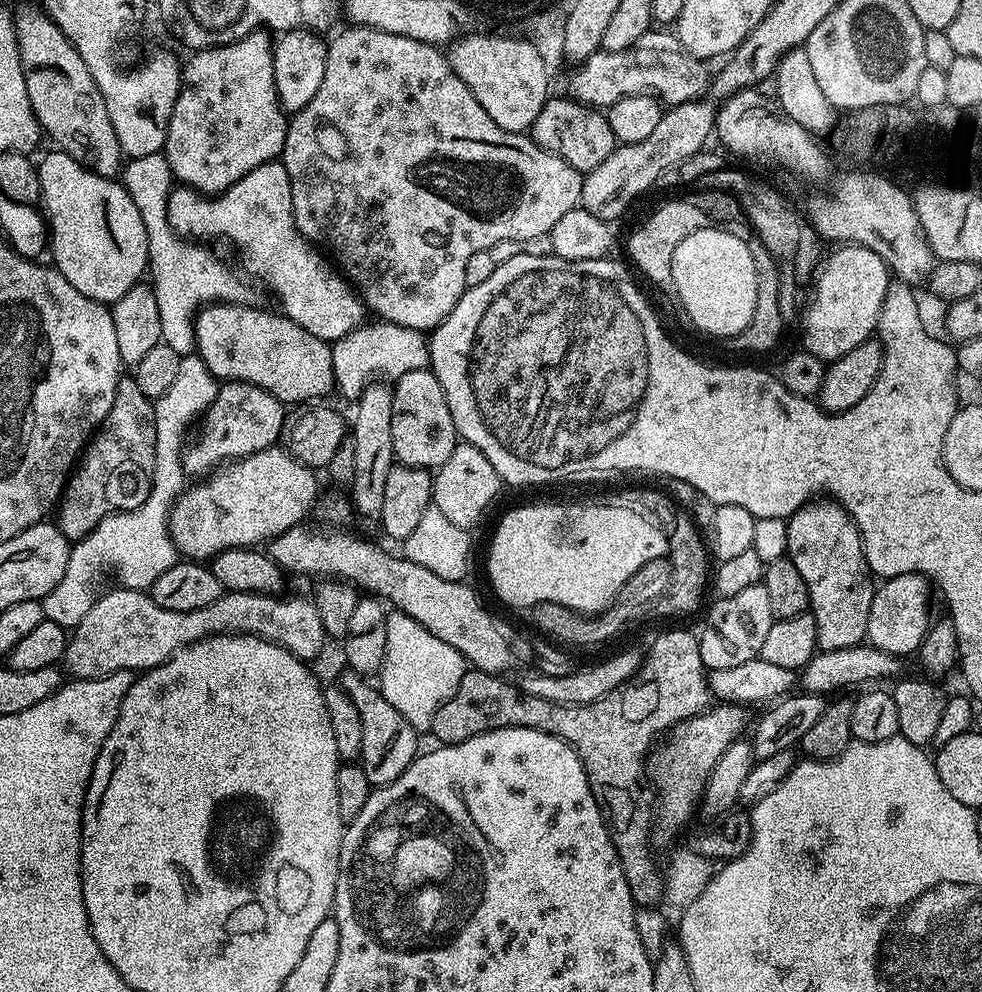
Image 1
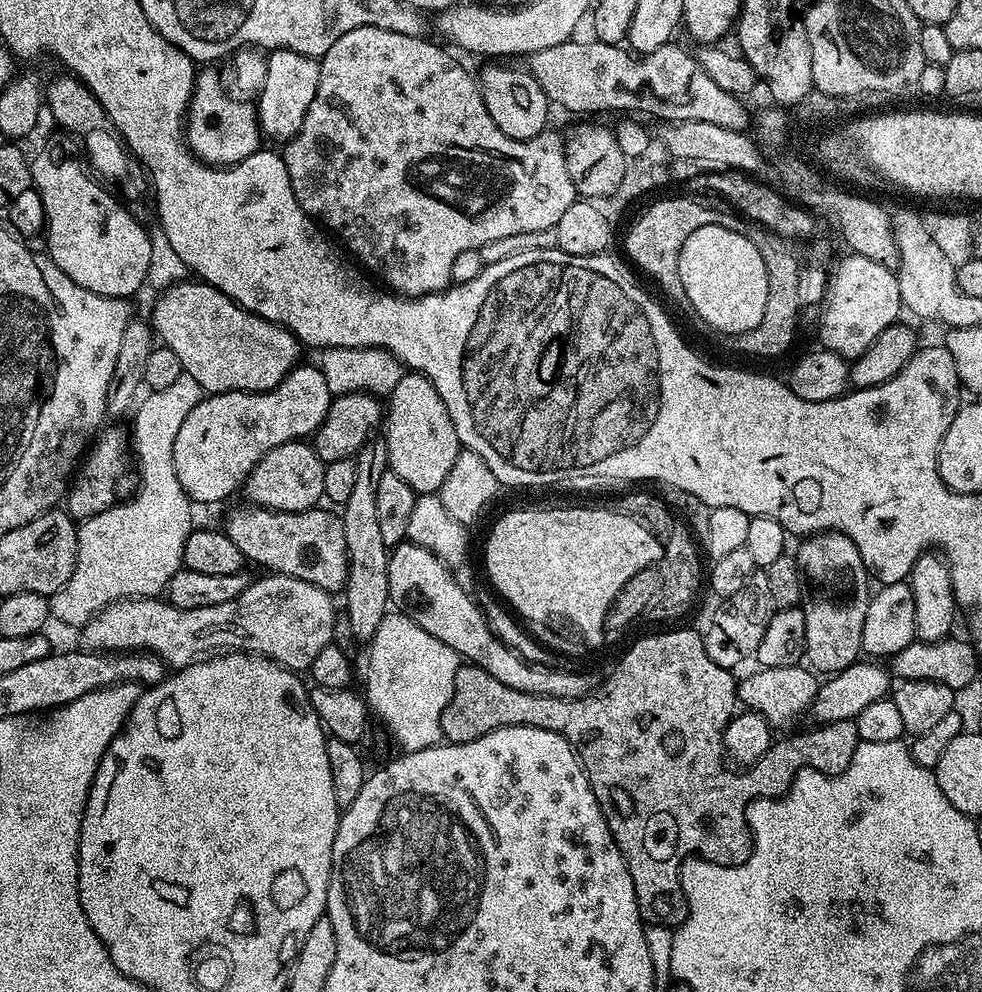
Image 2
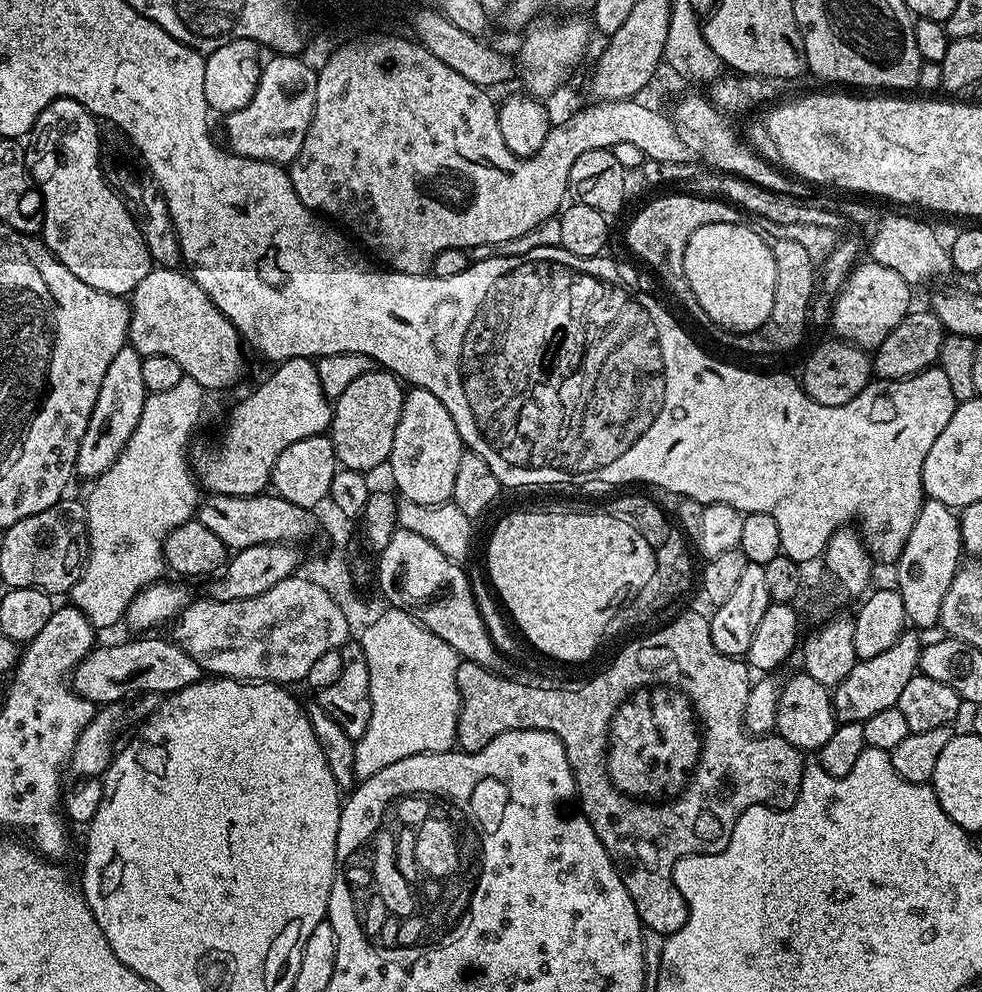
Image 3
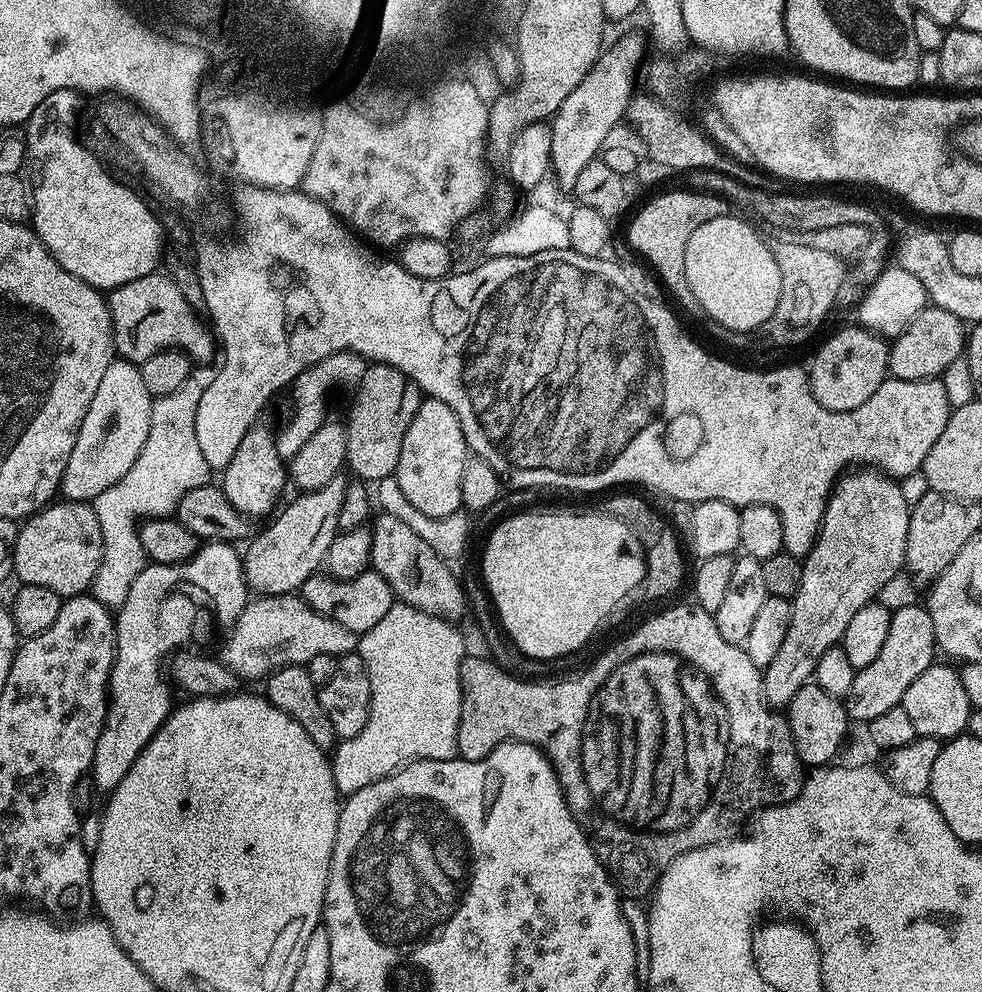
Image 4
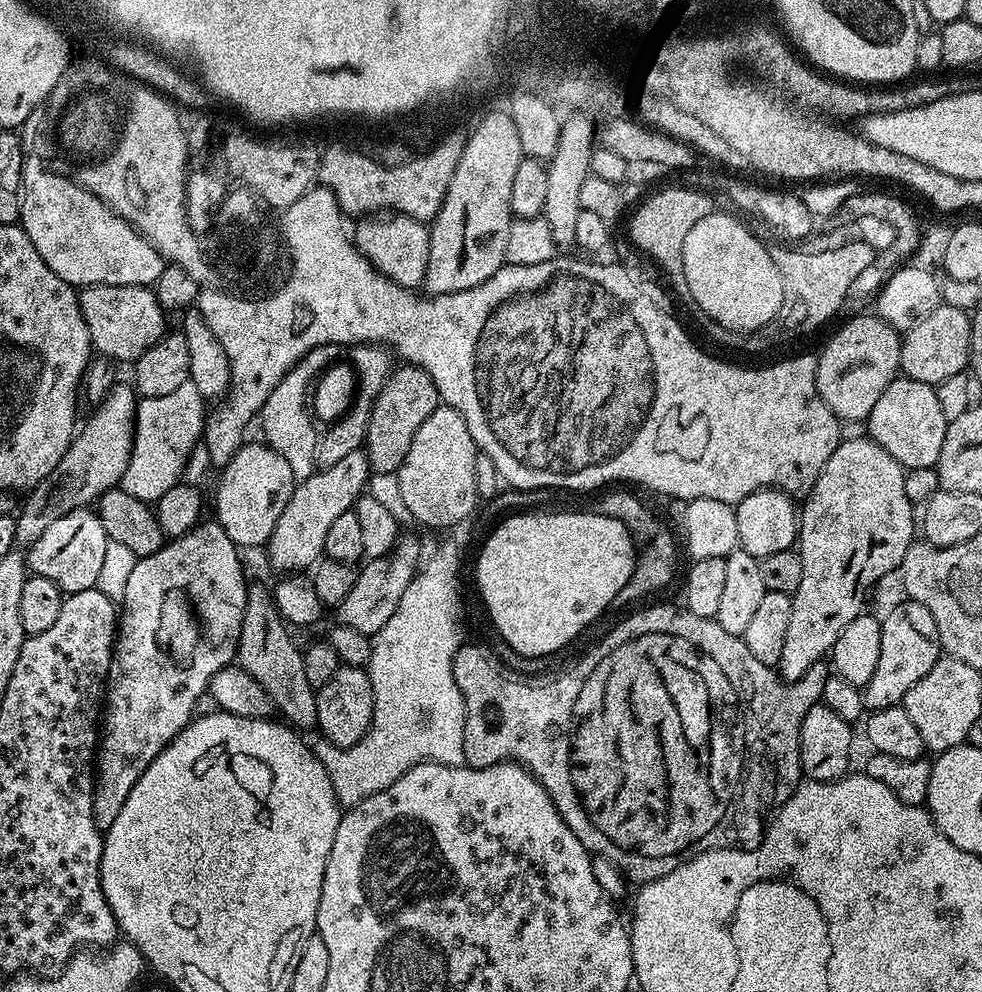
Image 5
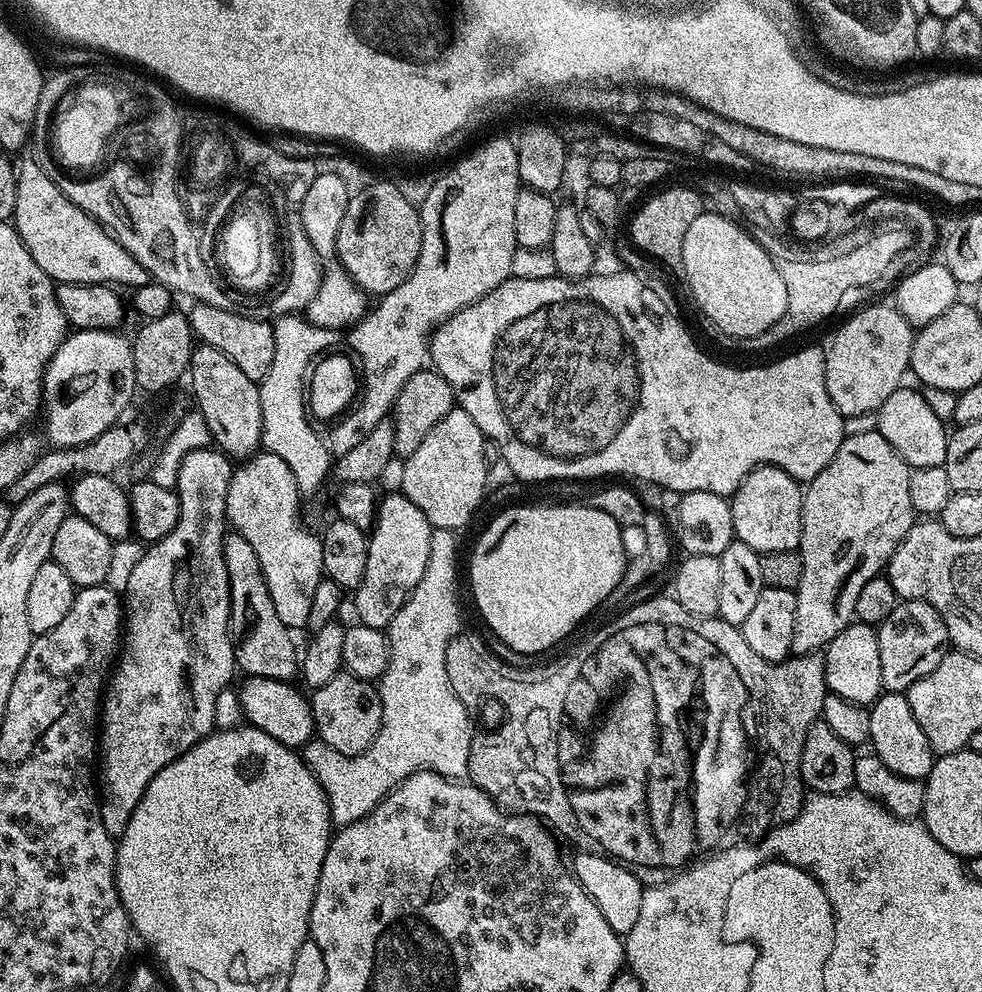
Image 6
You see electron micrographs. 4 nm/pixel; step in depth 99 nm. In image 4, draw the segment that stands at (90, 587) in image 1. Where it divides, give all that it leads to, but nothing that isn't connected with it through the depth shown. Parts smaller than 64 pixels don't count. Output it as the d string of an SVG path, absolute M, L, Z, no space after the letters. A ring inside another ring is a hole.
M189 378L174 390L174 394L157 396L152 402L150 434L146 434L146 446L142 454L126 470L124 477L110 490L102 490L91 501L98 514L98 522L104 539L102 562L98 574L92 579L91 595L109 610L119 610L134 586L134 578L146 567L146 557L138 531L138 522L145 518L168 518L175 513L182 494L209 483L209 457L202 454L198 438L194 434L194 414L198 414L198 402L202 399L204 384Z

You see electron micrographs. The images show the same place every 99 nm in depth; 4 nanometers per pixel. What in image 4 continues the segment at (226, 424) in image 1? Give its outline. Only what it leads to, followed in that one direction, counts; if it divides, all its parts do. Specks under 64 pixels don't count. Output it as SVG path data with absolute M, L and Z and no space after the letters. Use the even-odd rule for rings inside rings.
M260 427L251 428L246 438L242 438L238 450L234 450L234 454L227 457L225 464L228 465L224 468L224 481L222 481L224 497L243 516L249 518L271 517L274 509L281 503L280 495L284 492L284 480L286 484L286 461L278 454L276 437L271 431L267 432Z

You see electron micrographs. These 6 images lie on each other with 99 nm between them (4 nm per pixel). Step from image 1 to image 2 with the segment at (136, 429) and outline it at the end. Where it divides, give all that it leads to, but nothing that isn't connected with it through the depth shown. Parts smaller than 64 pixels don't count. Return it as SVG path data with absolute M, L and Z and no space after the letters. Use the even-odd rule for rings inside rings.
M112 428L109 432L101 431L95 443L87 449L82 463L70 481L66 493L66 511L73 520L83 522L94 514L112 507L117 503L118 497L124 498L135 493L137 487L138 476L134 471L133 457L130 455L129 433L120 428Z

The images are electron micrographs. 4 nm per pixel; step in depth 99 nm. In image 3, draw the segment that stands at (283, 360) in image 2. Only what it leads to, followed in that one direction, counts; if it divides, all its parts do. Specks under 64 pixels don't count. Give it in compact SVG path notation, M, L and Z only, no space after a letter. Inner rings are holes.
M153 267L130 293L130 307L132 313L126 340L139 356L166 354L166 358L174 358L174 362L182 366L185 376L194 378L194 382L206 390L228 388L243 378L246 345L240 338L240 331L230 322L230 318L226 318L226 314L222 314L222 310L218 310L218 306L214 306L206 290L202 290L202 286L198 286L187 271Z

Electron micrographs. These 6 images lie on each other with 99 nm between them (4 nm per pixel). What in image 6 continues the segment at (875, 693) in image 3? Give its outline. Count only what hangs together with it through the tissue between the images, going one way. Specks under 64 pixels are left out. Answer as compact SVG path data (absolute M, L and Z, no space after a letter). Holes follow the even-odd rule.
M900 600L894 614L878 626L878 658L882 658L882 689L884 692L907 693L914 682L926 678L942 662L950 650L946 622L921 600Z

